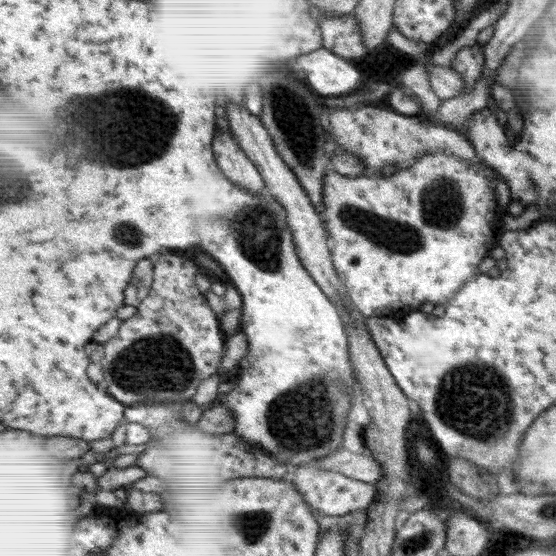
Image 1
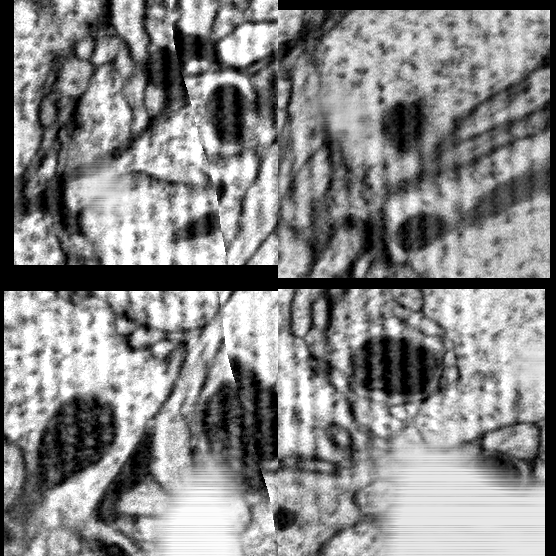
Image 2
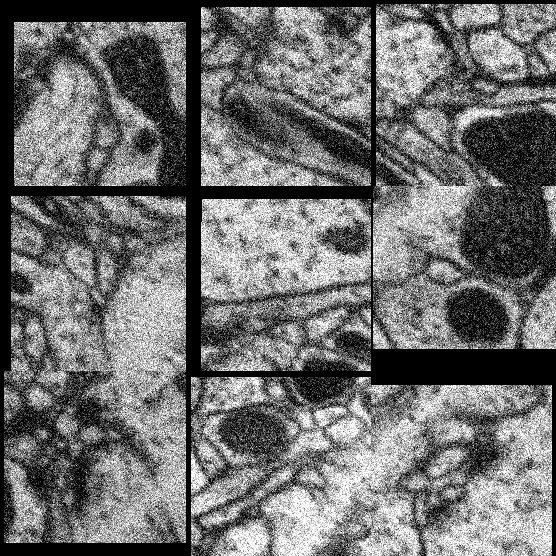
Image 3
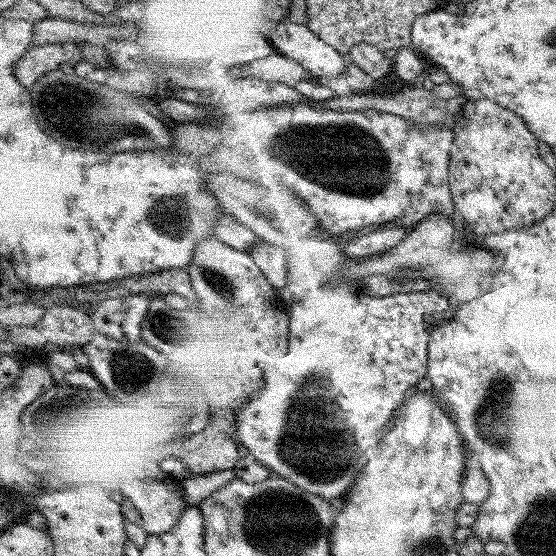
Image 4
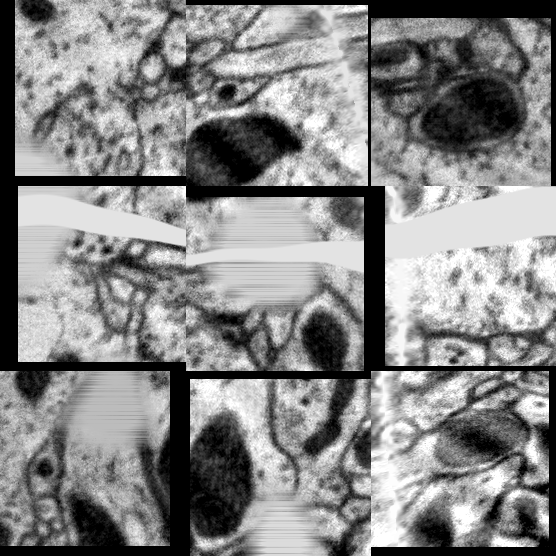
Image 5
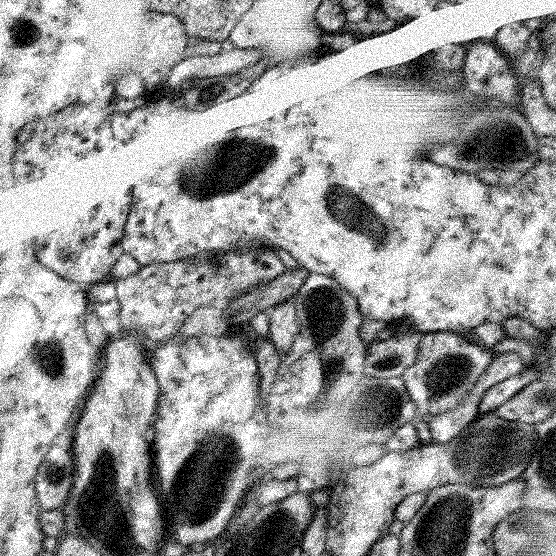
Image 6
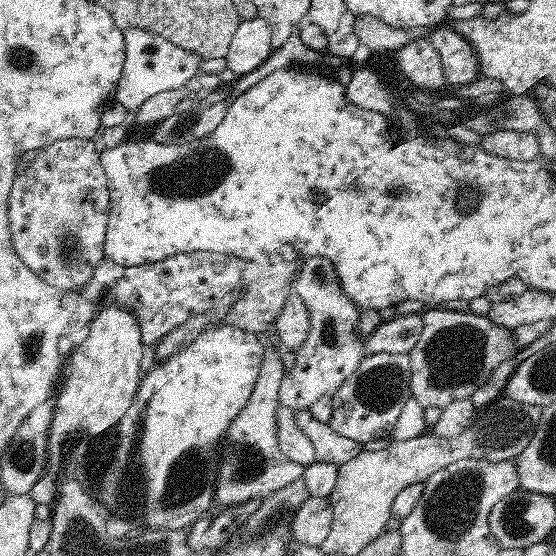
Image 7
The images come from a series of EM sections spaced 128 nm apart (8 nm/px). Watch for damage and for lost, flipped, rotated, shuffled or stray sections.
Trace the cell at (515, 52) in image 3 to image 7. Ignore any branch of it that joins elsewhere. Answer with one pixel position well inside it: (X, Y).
(253, 45)

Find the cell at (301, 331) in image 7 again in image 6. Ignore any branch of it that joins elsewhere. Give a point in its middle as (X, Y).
(283, 327)

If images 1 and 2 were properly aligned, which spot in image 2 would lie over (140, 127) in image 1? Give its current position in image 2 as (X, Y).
(406, 124)

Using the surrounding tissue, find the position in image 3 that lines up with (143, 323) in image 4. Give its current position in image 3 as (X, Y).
(340, 342)

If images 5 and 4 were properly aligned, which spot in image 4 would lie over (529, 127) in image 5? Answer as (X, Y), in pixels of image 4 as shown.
(29, 129)

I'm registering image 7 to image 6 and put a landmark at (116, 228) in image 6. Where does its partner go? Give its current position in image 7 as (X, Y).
(96, 223)

